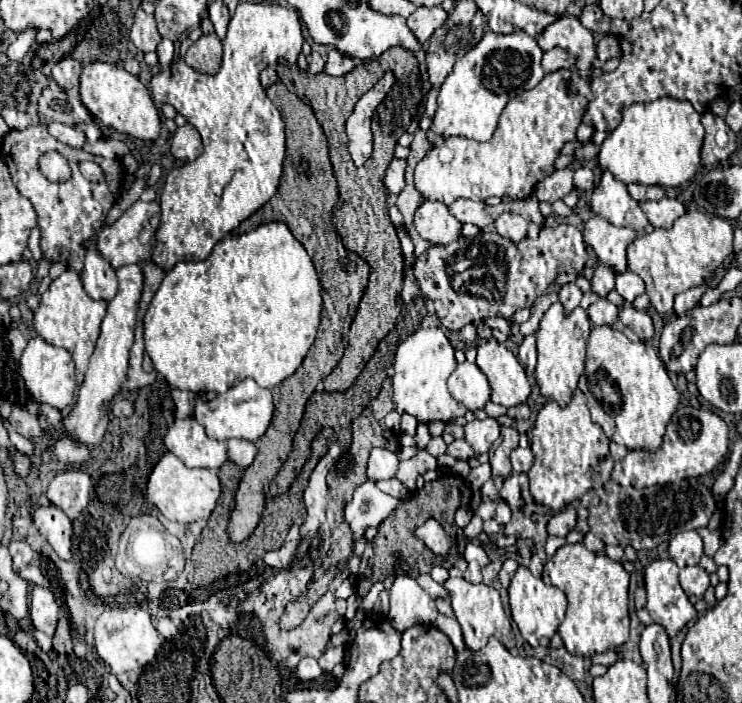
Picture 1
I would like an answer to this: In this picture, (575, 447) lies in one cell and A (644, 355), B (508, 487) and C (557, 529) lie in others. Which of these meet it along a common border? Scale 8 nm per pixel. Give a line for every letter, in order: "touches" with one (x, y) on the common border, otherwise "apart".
A: touches (590, 414)
B: touches (529, 488)
C: touches (564, 507)

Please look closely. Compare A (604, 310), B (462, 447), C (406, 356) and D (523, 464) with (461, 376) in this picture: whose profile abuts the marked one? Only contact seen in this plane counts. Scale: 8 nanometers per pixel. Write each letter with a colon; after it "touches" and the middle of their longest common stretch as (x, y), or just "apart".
A: apart
B: apart
C: touches (450, 391)
D: apart

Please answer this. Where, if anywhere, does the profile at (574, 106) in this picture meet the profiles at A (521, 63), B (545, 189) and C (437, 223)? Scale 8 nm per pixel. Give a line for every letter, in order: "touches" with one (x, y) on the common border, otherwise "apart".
A: touches (498, 119)
B: touches (542, 180)
C: touches (437, 200)

